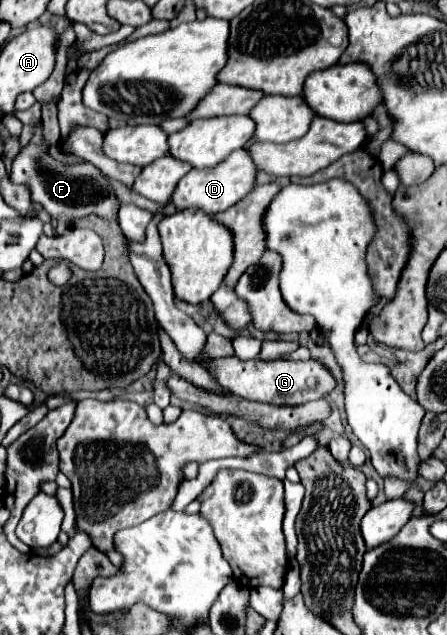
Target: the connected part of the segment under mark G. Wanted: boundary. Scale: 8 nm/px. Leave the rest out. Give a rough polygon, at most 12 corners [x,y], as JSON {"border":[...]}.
{"border":[[214,360],[226,390],[298,406],[336,380],[320,360]]}

